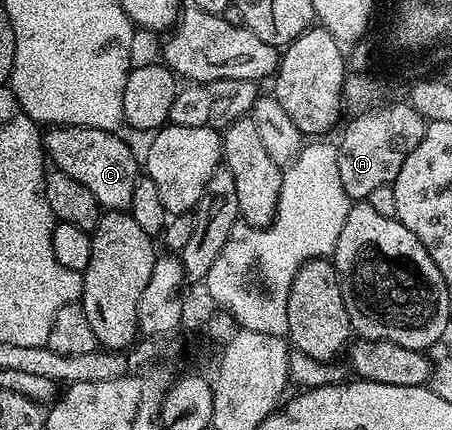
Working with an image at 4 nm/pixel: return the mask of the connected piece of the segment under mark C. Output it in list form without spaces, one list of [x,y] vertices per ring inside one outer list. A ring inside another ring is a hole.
[[[55,126],[47,129],[44,134],[44,149],[49,165],[55,170],[72,176],[96,196],[99,207],[103,211],[112,210],[129,211],[132,204],[132,196],[136,192],[136,180],[140,177],[140,162],[134,159],[130,146],[122,138],[117,138],[117,133],[101,130],[100,128],[88,128],[87,126]]]

